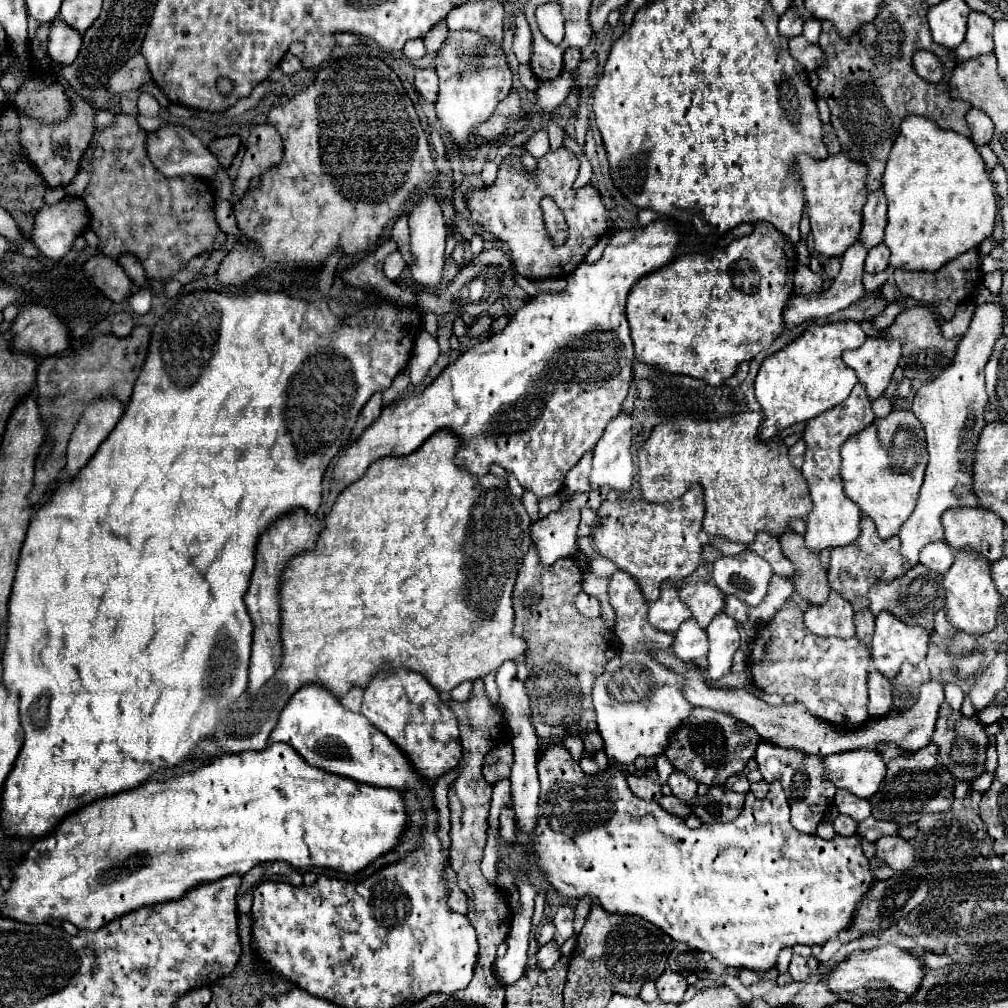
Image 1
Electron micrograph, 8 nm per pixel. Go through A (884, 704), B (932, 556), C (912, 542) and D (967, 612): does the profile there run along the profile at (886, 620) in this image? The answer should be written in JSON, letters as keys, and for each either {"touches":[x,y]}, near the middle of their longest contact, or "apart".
{"A":{"touches":[882,674]},"B":"apart","C":"apart","D":"apart"}

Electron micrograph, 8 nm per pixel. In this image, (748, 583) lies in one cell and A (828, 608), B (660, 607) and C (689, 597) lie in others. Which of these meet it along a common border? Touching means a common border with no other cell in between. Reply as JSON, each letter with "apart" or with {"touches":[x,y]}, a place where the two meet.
{"A":"apart","B":"apart","C":{"touches":[718,588]}}

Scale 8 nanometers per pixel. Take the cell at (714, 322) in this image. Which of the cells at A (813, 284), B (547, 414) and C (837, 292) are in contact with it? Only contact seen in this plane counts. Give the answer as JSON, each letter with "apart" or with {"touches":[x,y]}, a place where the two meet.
{"A":{"touches":[793,278]},"B":{"touches":[626,303]},"C":{"touches":[783,312]}}

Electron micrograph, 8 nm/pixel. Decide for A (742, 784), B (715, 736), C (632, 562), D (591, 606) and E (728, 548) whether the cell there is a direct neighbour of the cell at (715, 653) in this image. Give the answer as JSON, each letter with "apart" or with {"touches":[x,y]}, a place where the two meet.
{"A":"apart","B":"apart","C":"apart","D":"apart","E":"apart"}

